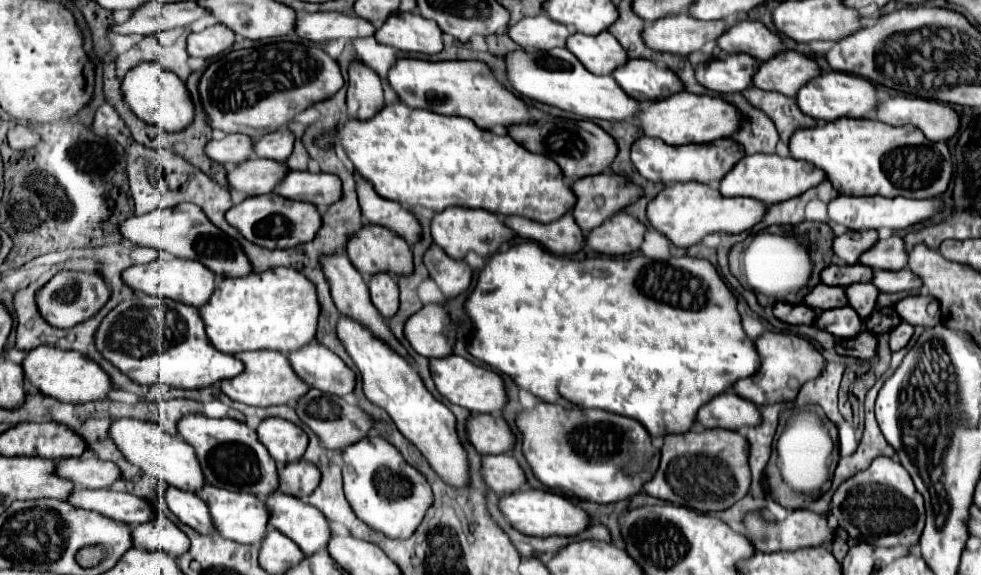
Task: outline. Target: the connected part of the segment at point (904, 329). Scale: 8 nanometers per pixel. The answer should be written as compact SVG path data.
M905 321L899 323L897 327L893 327L893 331L889 331L889 347L891 347L891 351L903 349L909 343L911 335L913 335L913 327L909 323L905 323Z

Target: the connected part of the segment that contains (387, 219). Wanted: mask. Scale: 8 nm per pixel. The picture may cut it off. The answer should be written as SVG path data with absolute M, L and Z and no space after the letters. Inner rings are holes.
M361 181L357 195L359 195L359 207L365 221L385 223L385 227L393 227L393 231L397 231L397 235L401 235L411 245L419 239L419 233L421 233L419 223L397 201L379 197L373 191L373 185L367 181Z

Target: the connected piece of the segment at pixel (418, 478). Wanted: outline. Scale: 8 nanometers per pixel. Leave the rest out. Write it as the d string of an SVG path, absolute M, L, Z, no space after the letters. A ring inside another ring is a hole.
M379 435L363 437L357 443L347 445L341 451L341 457L345 497L355 515L387 537L407 539L425 517L425 507L433 503L431 487L423 475L409 467L409 463L403 463L401 471L401 453Z

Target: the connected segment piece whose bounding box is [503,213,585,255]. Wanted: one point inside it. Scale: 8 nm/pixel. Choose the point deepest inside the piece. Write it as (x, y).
(563, 237)

